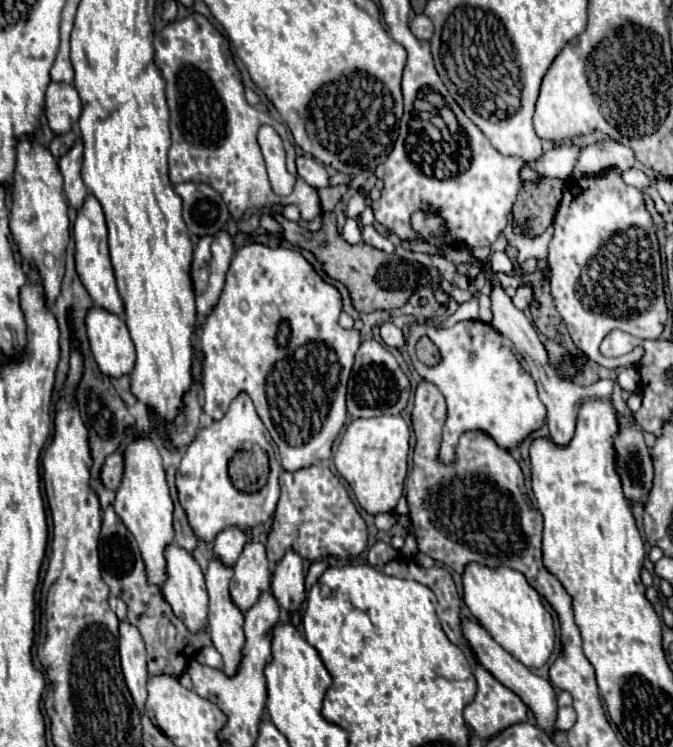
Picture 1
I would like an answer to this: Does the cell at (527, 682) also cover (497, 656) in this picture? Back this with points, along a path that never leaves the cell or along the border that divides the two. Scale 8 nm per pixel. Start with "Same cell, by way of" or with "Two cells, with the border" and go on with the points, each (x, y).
Same cell, by way of (518, 682)

